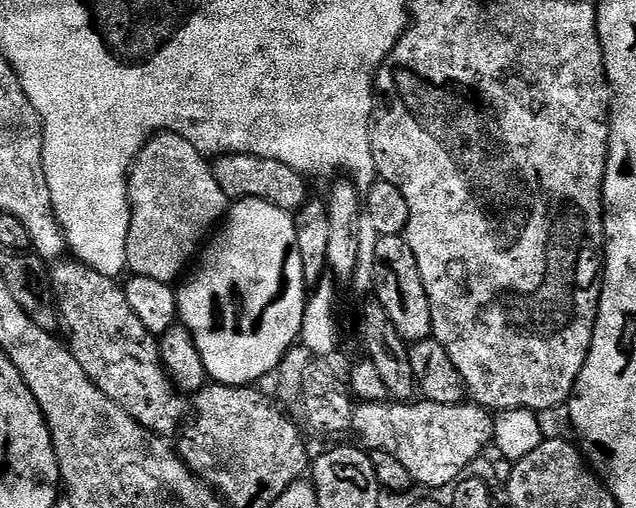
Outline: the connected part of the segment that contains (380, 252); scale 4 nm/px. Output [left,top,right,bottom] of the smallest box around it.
[373,236,432,345]

